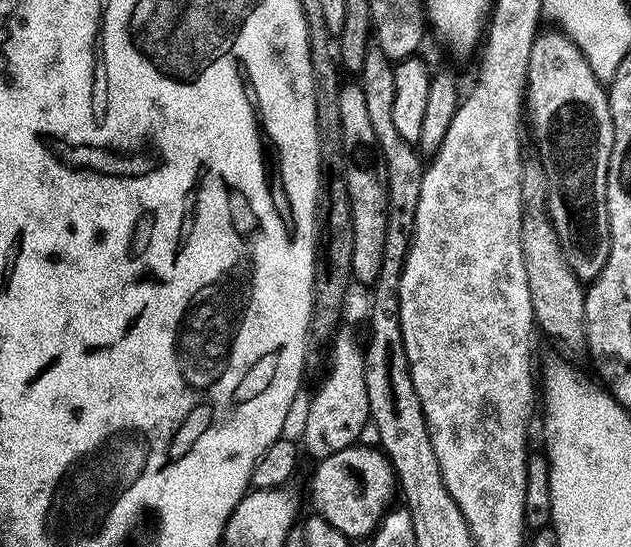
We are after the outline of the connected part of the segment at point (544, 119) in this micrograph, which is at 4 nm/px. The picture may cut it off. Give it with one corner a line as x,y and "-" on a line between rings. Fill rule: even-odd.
541,30
531,45
526,84
526,117
532,120
532,133
540,144
538,160
544,166
546,208
556,232
564,262
582,283
591,283
606,267
610,255
610,223
606,211
606,183
610,151
614,147
614,123
610,115
608,90
593,73
581,49
561,30

